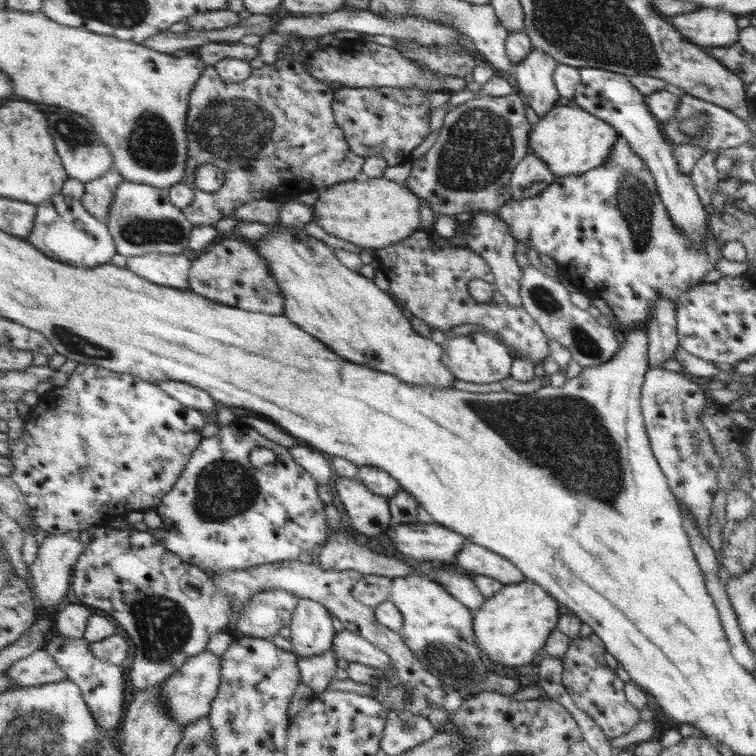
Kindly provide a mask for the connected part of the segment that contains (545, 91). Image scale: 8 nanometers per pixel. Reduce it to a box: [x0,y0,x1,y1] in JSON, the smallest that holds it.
[515,46,562,118]

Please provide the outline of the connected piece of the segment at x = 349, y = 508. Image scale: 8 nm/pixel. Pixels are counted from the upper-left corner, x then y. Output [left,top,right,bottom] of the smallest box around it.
[335,476,392,538]

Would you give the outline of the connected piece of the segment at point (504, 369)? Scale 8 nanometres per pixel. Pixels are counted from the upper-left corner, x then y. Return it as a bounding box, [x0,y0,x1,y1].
[443,331,515,384]

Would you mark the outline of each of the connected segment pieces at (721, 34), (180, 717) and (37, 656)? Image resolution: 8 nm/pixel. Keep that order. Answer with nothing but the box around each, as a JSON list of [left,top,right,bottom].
[[671,8,738,47],[162,649,222,727],[4,648,68,688]]

